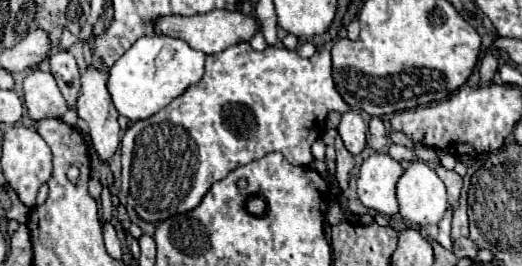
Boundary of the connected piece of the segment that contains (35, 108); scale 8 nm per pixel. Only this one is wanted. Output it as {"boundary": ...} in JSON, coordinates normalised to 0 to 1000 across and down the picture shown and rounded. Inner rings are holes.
{"boundary":[[[77,259],[57,267],[46,297],[46,395],[50,395],[54,440],[65,455],[77,455],[88,440],[115,447],[130,417],[100,274],[88,274]]]}

